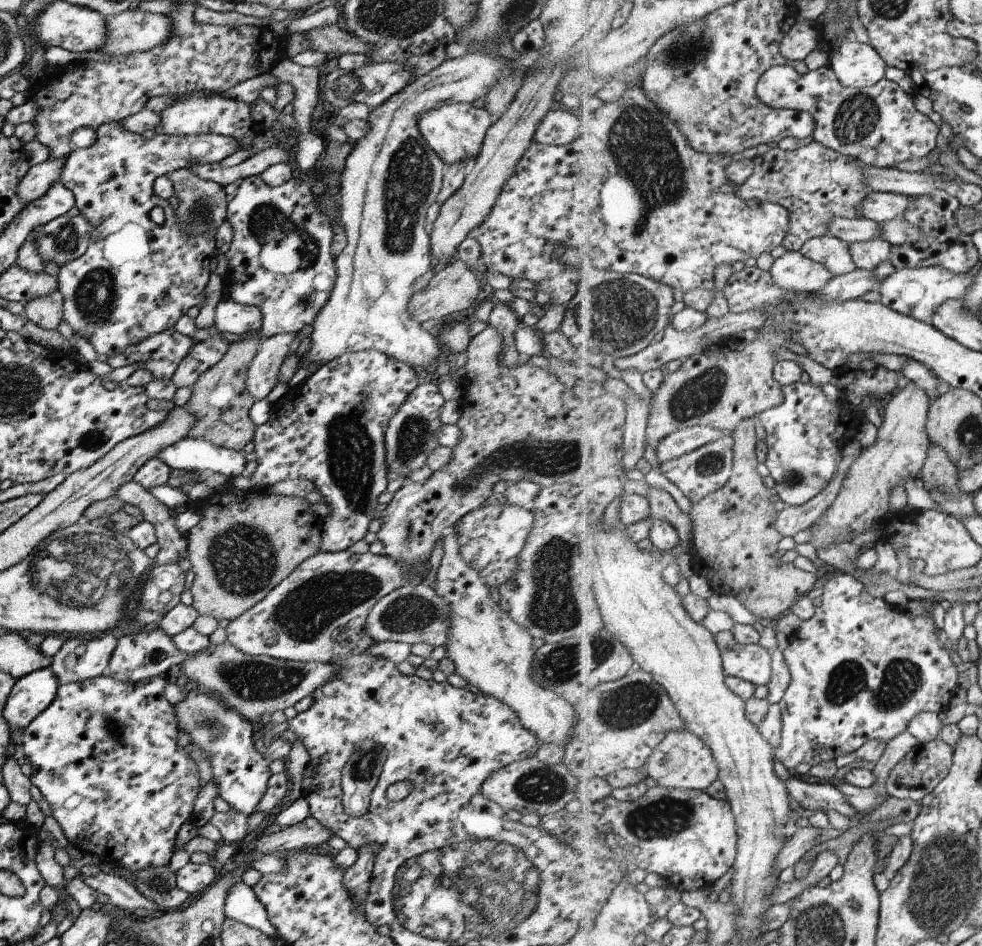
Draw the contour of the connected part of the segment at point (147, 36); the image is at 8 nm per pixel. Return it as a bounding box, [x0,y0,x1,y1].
[97,9,173,57]

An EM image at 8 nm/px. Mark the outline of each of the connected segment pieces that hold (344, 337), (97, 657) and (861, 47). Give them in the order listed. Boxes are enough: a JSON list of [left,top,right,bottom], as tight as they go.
[[299,50,533,369],[48,632,116,685],[831,40,887,87]]

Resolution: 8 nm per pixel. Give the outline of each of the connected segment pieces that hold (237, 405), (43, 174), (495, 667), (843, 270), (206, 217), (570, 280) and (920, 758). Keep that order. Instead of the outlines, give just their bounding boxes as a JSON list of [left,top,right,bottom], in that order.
[[182,330,262,451],[17,160,64,205],[432,528,574,748],[800,235,857,277],[165,169,226,236],[468,88,790,306],[885,738,955,801]]

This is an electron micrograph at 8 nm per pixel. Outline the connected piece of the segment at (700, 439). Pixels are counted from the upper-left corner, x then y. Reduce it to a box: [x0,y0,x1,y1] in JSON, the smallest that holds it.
[656,426,734,464]

